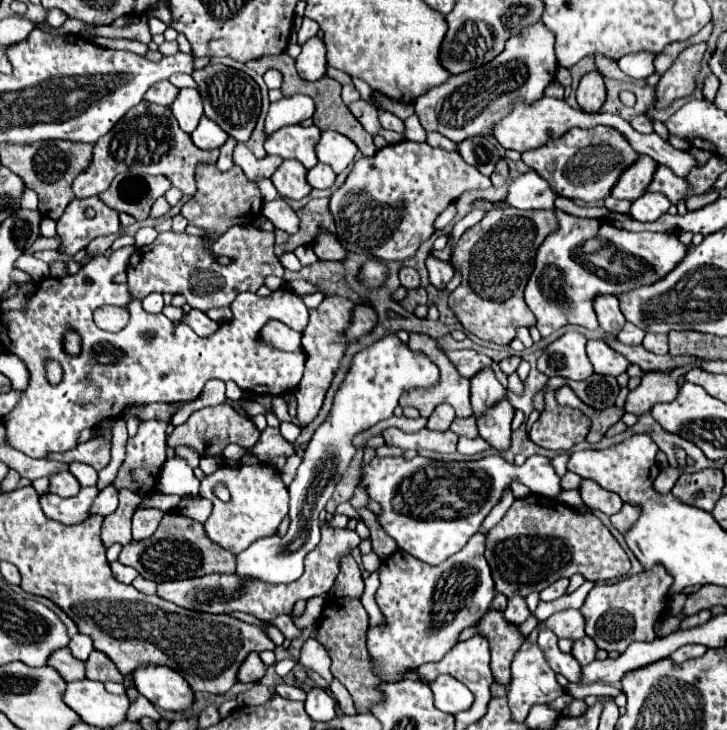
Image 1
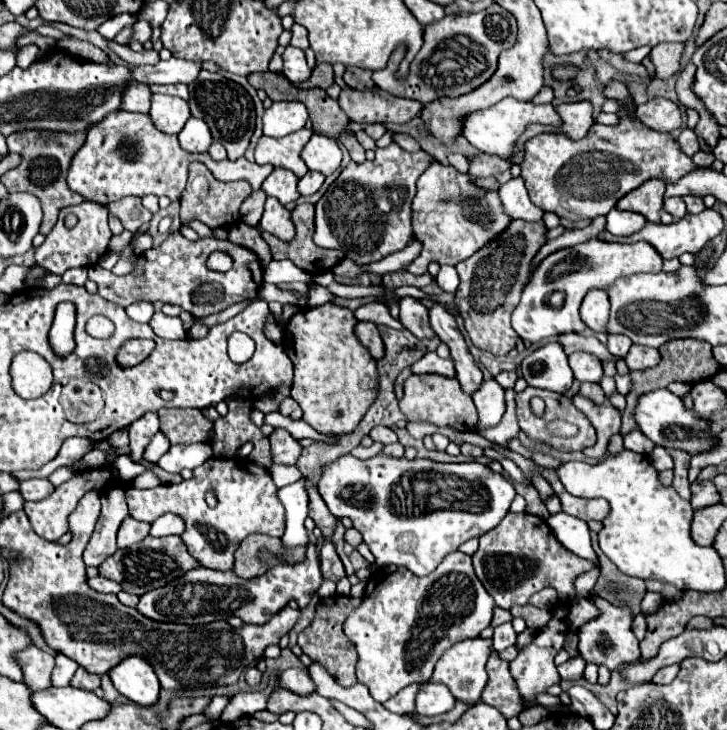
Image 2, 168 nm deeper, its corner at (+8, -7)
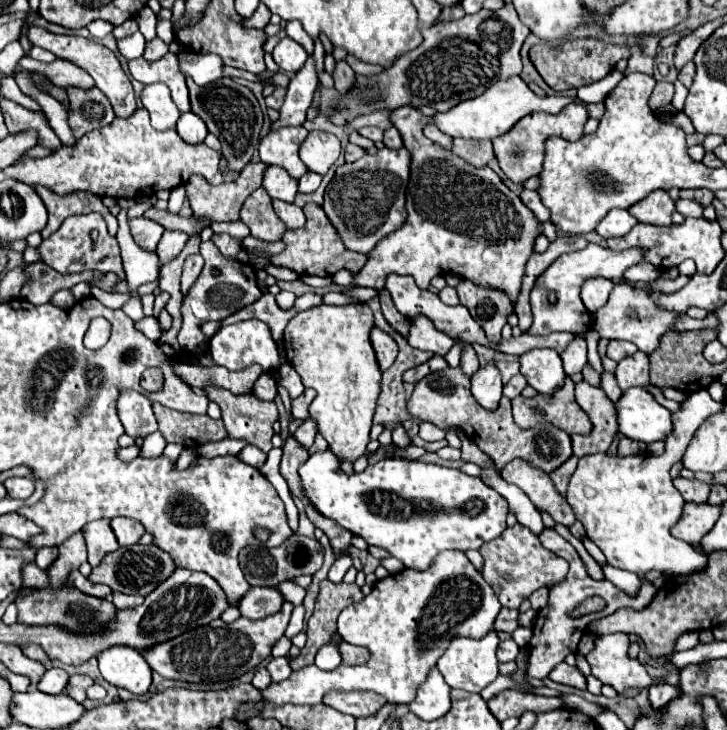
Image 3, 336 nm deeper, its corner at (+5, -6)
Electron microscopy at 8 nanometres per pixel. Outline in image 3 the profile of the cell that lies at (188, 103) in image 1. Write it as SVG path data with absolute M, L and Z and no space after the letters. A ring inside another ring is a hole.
M152 83L146 85L144 91L140 93L140 101L144 109L150 113L152 127L158 131L172 129L176 127L176 119L180 117L180 111L176 103L170 97L170 91L164 83Z

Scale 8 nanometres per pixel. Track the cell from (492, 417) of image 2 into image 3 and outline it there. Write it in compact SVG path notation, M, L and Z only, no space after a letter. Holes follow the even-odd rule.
M494 363L480 367L472 375L472 395L488 411L494 411L498 407L498 401L502 397L502 381L500 371Z

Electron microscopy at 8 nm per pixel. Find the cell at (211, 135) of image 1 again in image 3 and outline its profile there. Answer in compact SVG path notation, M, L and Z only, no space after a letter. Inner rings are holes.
M182 113L176 123L176 131L186 143L202 143L204 137L208 135L204 121L194 113Z

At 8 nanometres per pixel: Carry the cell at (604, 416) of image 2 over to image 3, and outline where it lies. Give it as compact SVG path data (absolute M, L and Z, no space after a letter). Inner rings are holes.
M580 381L580 383L576 383L576 403L590 417L592 431L588 435L572 435L574 455L584 457L584 455L592 455L592 453L606 453L616 435L616 411L612 411L612 401L604 395L604 391L600 387L592 387L590 383Z

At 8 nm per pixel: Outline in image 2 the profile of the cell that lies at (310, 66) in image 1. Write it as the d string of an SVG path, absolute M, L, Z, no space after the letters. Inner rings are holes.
M287 46L285 54L283 54L283 74L293 82L293 84L301 84L305 80L309 80L311 76L311 68L307 66L307 58L305 52L293 46Z

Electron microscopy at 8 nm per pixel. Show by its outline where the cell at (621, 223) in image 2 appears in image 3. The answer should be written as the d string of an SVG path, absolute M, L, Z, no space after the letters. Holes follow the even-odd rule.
M612 209L596 227L596 233L604 239L626 235L638 221L624 209Z

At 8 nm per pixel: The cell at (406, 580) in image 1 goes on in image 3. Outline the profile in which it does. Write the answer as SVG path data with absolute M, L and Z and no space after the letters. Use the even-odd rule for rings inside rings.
M442 551L436 555L432 565L424 571L416 569L404 569L402 573L390 575L382 581L378 581L370 595L366 595L362 601L346 607L340 613L338 625L340 625L340 637L346 643L362 645L370 651L370 659L364 665L340 665L334 671L322 671L316 665L308 665L300 671L294 671L286 681L272 683L268 691L262 691L264 697L272 705L306 705L306 703L322 703L324 693L330 689L336 691L376 691L378 695L384 695L390 703L410 703L418 691L418 687L424 683L428 671L436 665L436 661L442 657L442 653L448 649L450 641L454 637L484 637L500 611L500 601L496 599L492 587L484 581L480 571L472 567L466 553L462 551Z

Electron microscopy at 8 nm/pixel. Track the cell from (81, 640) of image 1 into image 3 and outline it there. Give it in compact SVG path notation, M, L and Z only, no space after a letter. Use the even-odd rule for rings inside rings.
M54 667L42 675L36 689L42 693L48 693L48 695L58 695L58 693L64 693L66 683L68 683L68 673L64 669Z

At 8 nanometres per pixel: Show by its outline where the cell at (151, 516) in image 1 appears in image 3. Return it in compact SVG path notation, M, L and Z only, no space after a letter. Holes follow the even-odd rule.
M114 517L110 521L110 527L112 527L120 547L134 545L144 535L144 527L140 527L140 523L136 523L136 521L128 519L128 517Z

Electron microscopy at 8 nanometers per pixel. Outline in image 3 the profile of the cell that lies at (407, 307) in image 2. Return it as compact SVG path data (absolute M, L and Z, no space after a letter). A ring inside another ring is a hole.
M420 317L420 319L416 319L416 323L412 323L412 327L410 327L408 343L410 343L414 349L430 351L430 353L434 353L434 355L444 357L444 355L452 349L454 339L450 339L448 335L436 331L436 329L432 327L432 323L428 323L428 319Z

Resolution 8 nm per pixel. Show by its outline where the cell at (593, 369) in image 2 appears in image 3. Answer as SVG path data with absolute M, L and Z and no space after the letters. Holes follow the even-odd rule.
M574 337L572 343L568 343L568 347L560 353L562 363L564 363L564 371L568 375L572 373L580 373L582 367L586 365L586 341L582 337Z

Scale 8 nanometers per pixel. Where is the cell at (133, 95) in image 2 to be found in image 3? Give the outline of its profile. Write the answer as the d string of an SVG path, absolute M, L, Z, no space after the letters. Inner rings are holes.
M36 25L28 27L26 37L34 47L42 47L42 49L54 53L58 59L70 61L70 63L78 65L80 69L84 69L96 81L96 87L100 91L104 91L104 95L110 99L116 117L126 119L136 111L136 99L134 99L134 89L130 85L130 79L126 77L126 73L122 71L116 55L110 49L106 49L104 45L100 45L100 43L96 43L92 39L74 37L74 35L54 35L54 33L50 33L50 31L42 29L42 27L36 27Z

